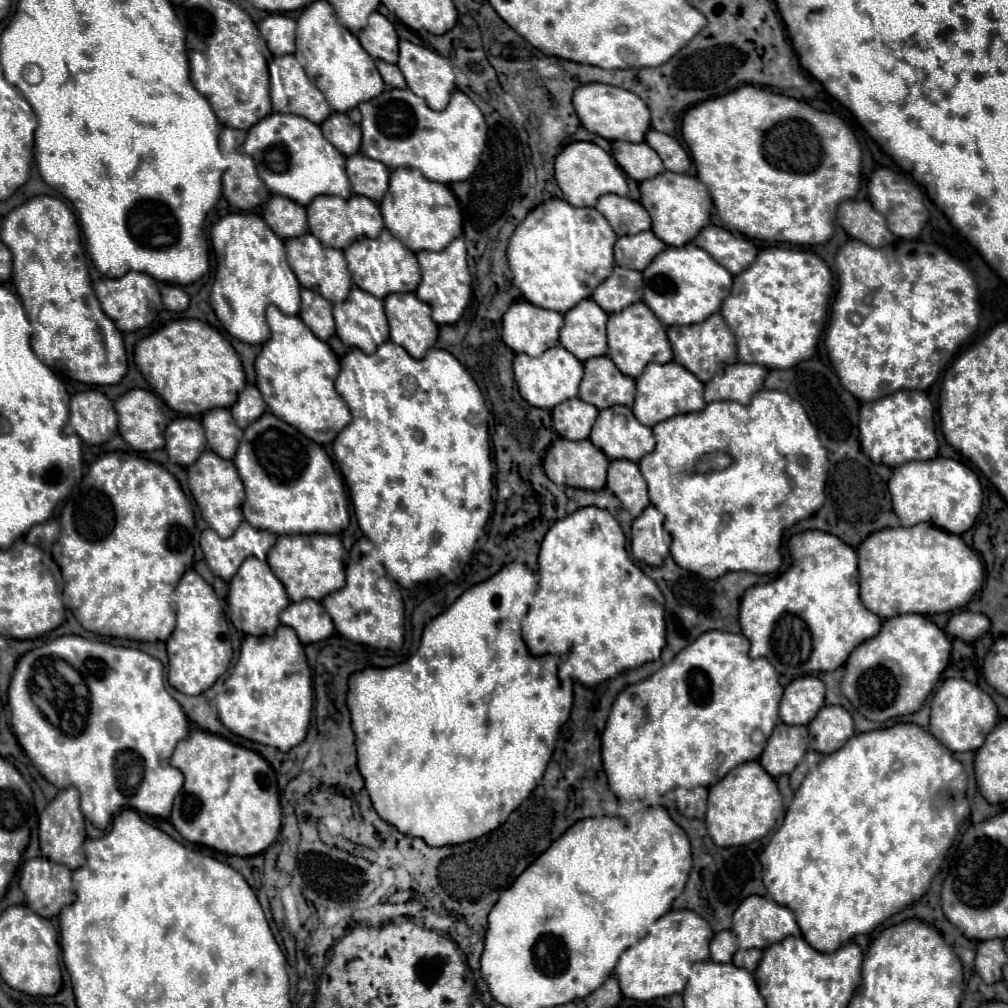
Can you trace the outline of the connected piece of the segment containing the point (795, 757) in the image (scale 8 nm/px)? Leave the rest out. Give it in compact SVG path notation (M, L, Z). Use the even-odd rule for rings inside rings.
M778 723L770 735L760 765L772 775L788 775L802 761L808 747L808 729L804 725Z

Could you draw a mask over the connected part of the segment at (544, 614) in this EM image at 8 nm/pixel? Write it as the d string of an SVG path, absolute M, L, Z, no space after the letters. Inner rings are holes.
M582 507L574 513L570 513L568 517L564 517L562 521L556 521L548 533L544 535L544 541L542 541L542 547L540 547L540 555L538 555L538 575L540 575L540 585L538 585L538 591L534 593L532 597L532 603L530 603L530 609L528 609L528 615L522 623L522 637L524 637L524 643L526 647L530 649L532 655L556 655L560 657L560 663L558 663L558 677L560 679L572 679L572 681L578 681L582 683L584 687L594 687L606 679L612 679L628 669L634 669L634 667L640 667L648 661L656 661L660 659L660 651L662 647L666 645L666 627L664 627L664 597L658 589L658 585L646 577L634 563L632 559L628 557L626 553L626 537L618 525L618 521L604 509L598 509L598 507Z

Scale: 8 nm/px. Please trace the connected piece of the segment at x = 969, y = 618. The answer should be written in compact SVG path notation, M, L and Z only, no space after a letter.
M960 611L954 613L946 625L946 633L950 637L962 639L964 643L974 643L978 637L988 633L990 621L982 613L972 613L972 611Z

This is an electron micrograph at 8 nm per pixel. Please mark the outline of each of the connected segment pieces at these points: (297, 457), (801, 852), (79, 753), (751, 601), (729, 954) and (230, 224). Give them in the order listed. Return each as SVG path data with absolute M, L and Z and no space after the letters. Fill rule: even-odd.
M264 413L256 423L244 429L244 439L246 441L240 441L238 445L234 465L246 489L246 501L250 503L242 507L244 519L254 529L274 535L340 535L348 527L348 497L344 483L320 445L308 441L308 437L304 437L298 429L292 429L292 425L280 421L272 413Z
M898 723L894 727L888 729L878 729L878 731L868 731L868 733L860 733L854 735L852 741L848 741L848 745L844 745L844 749L838 749L836 753L830 753L828 757L824 757L814 773L806 775L802 785L798 787L798 791L794 793L794 799L786 811L784 823L782 827L772 835L770 843L766 845L766 849L760 855L760 863L762 863L762 873L764 873L764 887L768 889L770 897L792 909L798 921L798 927L802 931L802 937L820 953L834 953L836 949L840 949L842 945L846 945L850 939L854 939L856 935L866 935L872 933L882 921L886 921L888 917L896 915L898 911L902 911L904 907L914 905L930 887L934 875L938 873L946 851L950 849L958 827L960 827L960 817L948 807L948 803L944 803L942 793L948 791L958 791L958 793L966 793L966 773L964 767L958 759L954 759L950 749L944 749L944 745L940 745L940 741L936 741L926 729L912 725L912 723Z
M62 635L20 657L8 687L8 705L10 705L10 727L24 753L30 757L34 767L44 775L44 779L50 781L54 787L58 789L76 787L80 791L82 813L94 827L106 829L112 817L124 809L132 809L150 817L162 817L162 819L170 817L174 799L184 785L184 775L170 765L170 757L176 749L176 743L188 737L190 721L182 711L182 707L178 705L178 701L166 691L164 665L156 657L135 647L114 646L101 639ZM40 657L56 657L68 661L76 671L82 673L86 687L90 691L88 709L82 713L80 721L68 721L68 729L56 729L56 725L52 725L48 717L40 713L40 709L34 705L30 697L28 683L32 679L32 665ZM90 659L104 663L106 671L98 673L90 671L88 669Z
M824 531L794 535L790 553L796 561L780 579L754 585L742 597L740 627L750 641L750 657L766 657L786 677L836 671L856 645L874 637L882 625L858 597L858 555Z
M724 931L724 933L716 933L712 943L710 943L710 951L712 951L712 961L716 963L730 963L734 953L736 953L738 945L736 945L736 937L732 931Z
M232 213L222 217L212 227L210 237L218 261L210 305L234 339L248 345L264 345L270 337L264 315L268 305L276 305L286 315L298 315L300 311L300 283L286 261L284 241L254 213Z

